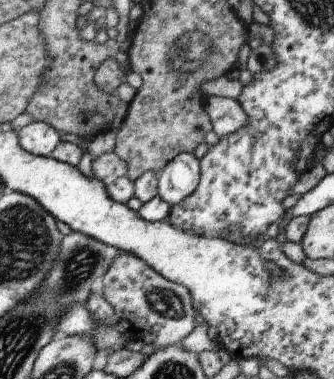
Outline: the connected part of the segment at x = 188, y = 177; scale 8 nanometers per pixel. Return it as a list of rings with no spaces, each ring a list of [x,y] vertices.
[[[179,153],[160,170],[157,195],[169,205],[177,204],[195,190],[199,180],[199,161],[193,153]]]

